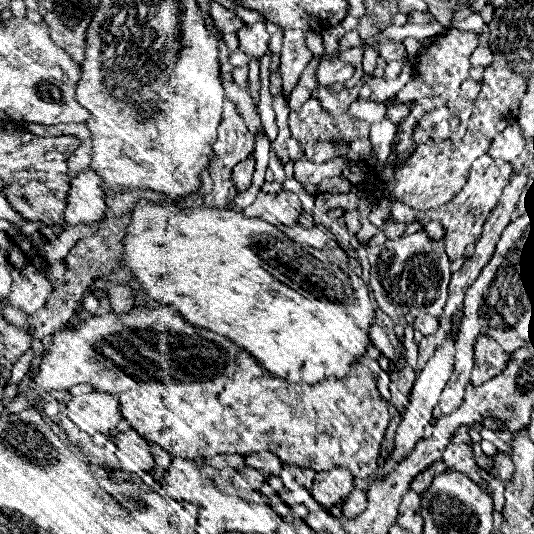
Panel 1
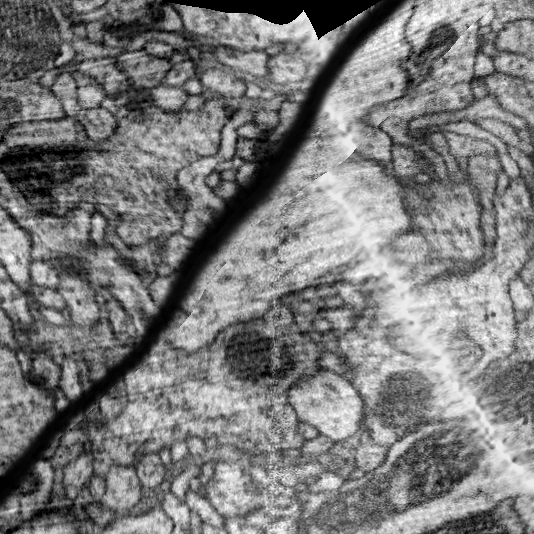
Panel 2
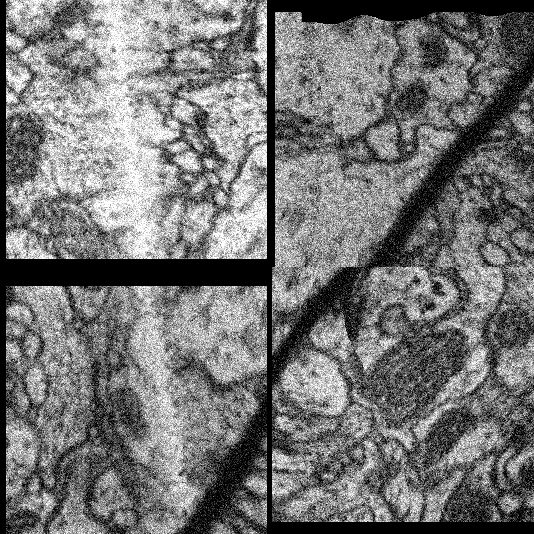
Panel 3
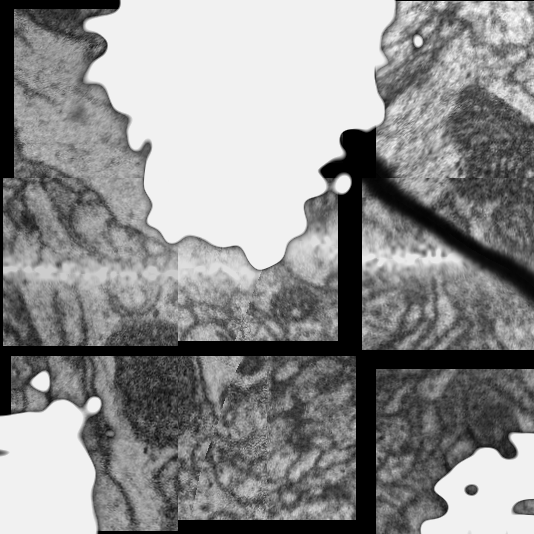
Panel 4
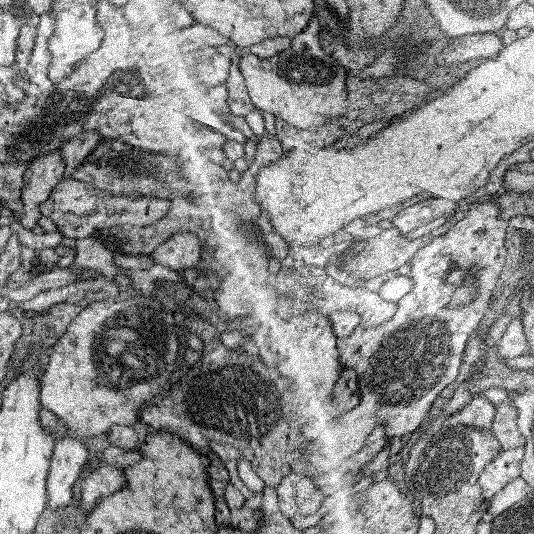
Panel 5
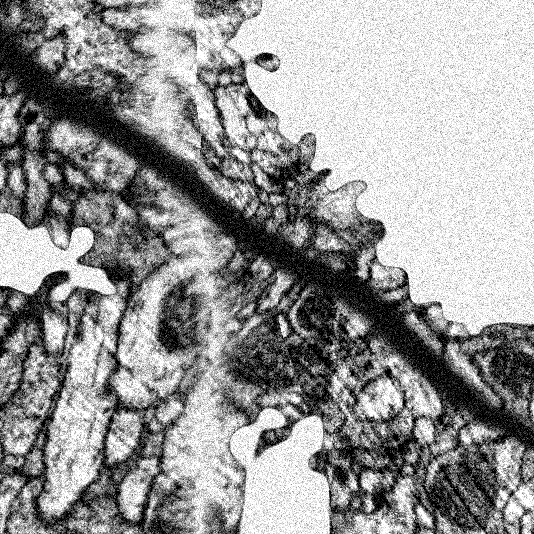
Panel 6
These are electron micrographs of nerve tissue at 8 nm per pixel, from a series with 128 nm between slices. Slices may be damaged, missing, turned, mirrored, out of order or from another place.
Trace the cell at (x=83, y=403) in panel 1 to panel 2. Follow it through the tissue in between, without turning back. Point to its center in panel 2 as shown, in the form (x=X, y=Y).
(x=328, y=403)

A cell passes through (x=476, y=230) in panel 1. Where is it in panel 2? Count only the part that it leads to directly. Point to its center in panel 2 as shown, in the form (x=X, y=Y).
(x=54, y=164)

